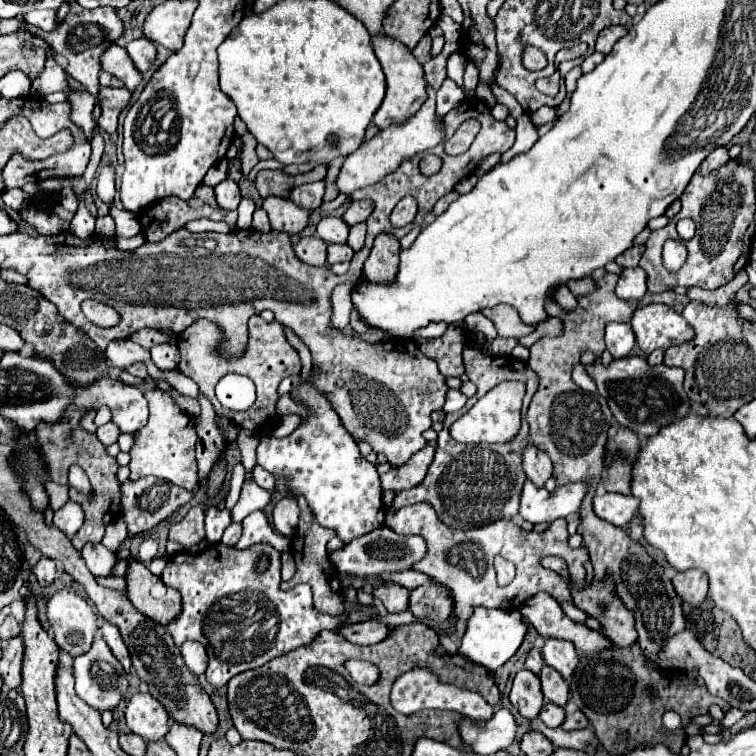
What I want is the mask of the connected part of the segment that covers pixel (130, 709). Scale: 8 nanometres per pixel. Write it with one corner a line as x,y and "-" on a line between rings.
134,694
126,706
128,728
144,740
162,740
168,732
168,712
150,694

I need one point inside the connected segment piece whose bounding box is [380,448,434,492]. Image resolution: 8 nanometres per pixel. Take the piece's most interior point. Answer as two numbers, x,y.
410,474

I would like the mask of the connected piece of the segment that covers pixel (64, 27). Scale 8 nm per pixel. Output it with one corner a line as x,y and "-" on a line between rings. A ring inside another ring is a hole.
68,2
70,4
70,12
66,14
66,18
60,22
60,26
52,32
44,32
36,26
26,24
26,30
34,36
40,36
42,40
46,40
46,44
58,54
64,56
68,60
66,64
66,74
70,74
74,80
78,80
92,96
98,94
98,74
100,74
100,54
118,40
118,36
124,32
124,24
118,18
116,10
110,8
98,8
98,10
82,10
76,2

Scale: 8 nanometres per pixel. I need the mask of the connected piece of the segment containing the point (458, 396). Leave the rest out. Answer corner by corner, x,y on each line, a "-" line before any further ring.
448,390
446,402
444,402
444,412
456,412
466,404
466,396
460,390

